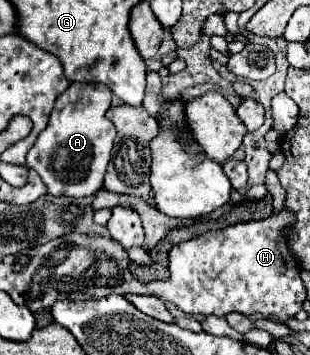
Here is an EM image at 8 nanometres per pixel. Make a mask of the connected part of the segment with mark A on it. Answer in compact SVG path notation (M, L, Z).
M72 82L68 90L56 98L48 126L40 132L28 152L28 168L40 174L48 194L84 198L102 188L116 138L116 126L106 118L110 98L112 92L104 84L86 82Z

